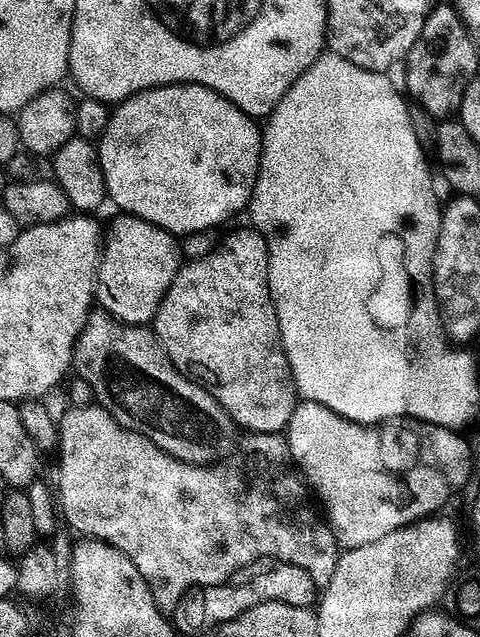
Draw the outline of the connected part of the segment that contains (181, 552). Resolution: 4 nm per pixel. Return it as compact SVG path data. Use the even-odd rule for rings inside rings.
M89 403L83 408L68 409L57 421L57 451L62 454L62 462L58 466L56 496L60 501L61 511L62 508L66 511L71 526L82 532L80 534L108 542L112 546L116 546L116 550L120 550L124 554L128 554L128 558L132 558L136 570L140 570L144 582L148 582L160 611L172 614L178 609L178 604L182 601L182 595L185 592L189 592L192 588L207 588L213 584L223 584L225 580L230 579L232 574L236 574L240 569L246 568L258 560L283 560L292 566L300 566L300 570L308 570L312 582L319 586L325 586L332 578L340 555L338 539L334 536L334 531L330 529L329 523L320 515L319 509L317 507L314 509L310 505L311 493L308 491L293 458L290 457L290 447L286 445L285 435L276 432L250 432L247 435L247 440L242 444L242 453L239 454L238 460L230 460L227 464L214 462L209 466L203 466L198 462L178 460L172 454L162 450L160 446L156 446L141 431L125 428L111 412L106 411L97 403Z

